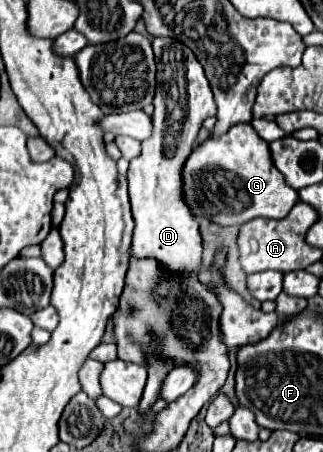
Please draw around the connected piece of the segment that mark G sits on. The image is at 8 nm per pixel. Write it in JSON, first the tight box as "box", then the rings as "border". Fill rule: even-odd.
{"box":[184,123,298,227],"border":[[[250,123],[232,125],[220,137],[210,135],[184,163],[184,201],[194,217],[208,217],[220,227],[244,225],[254,217],[282,219],[298,201],[298,193],[286,185],[274,167],[268,143]]]}

